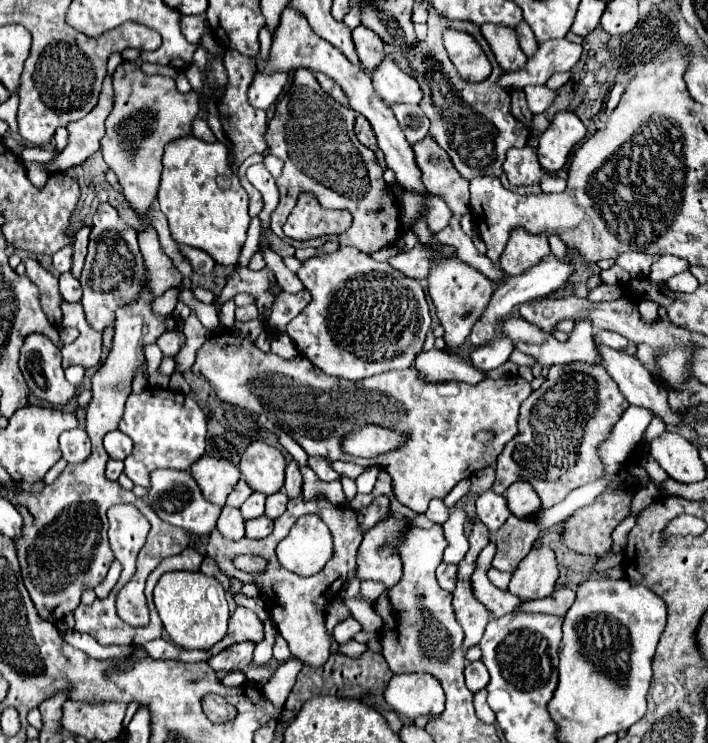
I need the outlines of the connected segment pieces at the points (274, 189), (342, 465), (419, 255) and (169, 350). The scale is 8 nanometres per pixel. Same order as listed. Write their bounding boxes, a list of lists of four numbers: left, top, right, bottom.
[[246,164,278,232],[330,462,364,478],[386,244,432,280],[156,332,186,356]]

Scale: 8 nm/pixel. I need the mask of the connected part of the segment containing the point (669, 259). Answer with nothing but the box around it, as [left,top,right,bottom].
[648,256,688,282]

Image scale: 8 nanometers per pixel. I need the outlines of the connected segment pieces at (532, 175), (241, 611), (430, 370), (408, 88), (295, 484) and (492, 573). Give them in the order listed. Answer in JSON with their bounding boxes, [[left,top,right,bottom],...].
[[504,144,544,186],[208,606,262,654],[414,350,484,384],[372,60,422,104],[284,462,302,500],[488,568,510,590]]

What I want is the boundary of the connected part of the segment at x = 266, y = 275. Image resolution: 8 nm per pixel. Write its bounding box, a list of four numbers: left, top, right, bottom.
[216,266,276,322]

